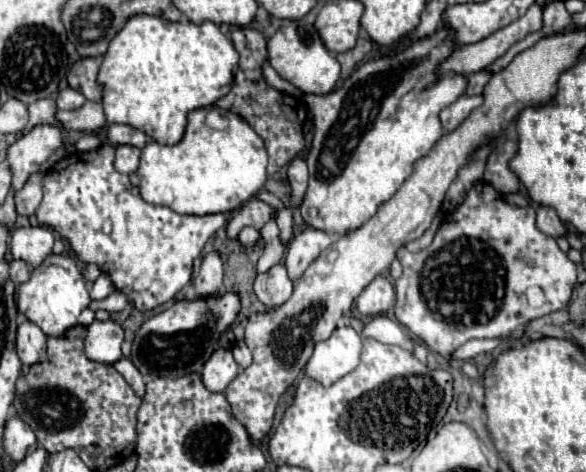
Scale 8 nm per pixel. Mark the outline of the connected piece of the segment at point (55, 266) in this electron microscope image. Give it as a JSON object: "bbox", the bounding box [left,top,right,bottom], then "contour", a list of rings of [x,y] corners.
{"bbox":[18,254,90,336],"contour":[[[50,254],[38,268],[32,270],[28,282],[18,286],[18,310],[34,322],[46,336],[64,336],[66,330],[78,324],[78,316],[90,304],[88,286],[82,280],[78,262],[68,254]]]}

